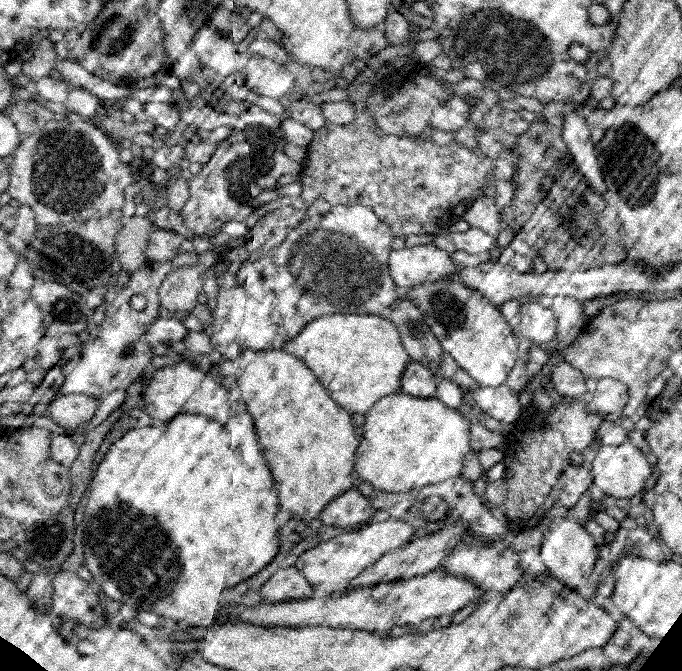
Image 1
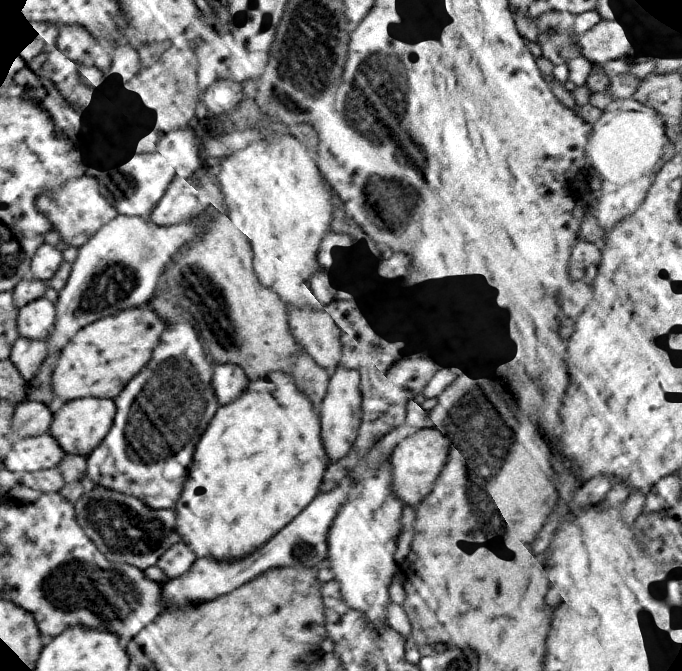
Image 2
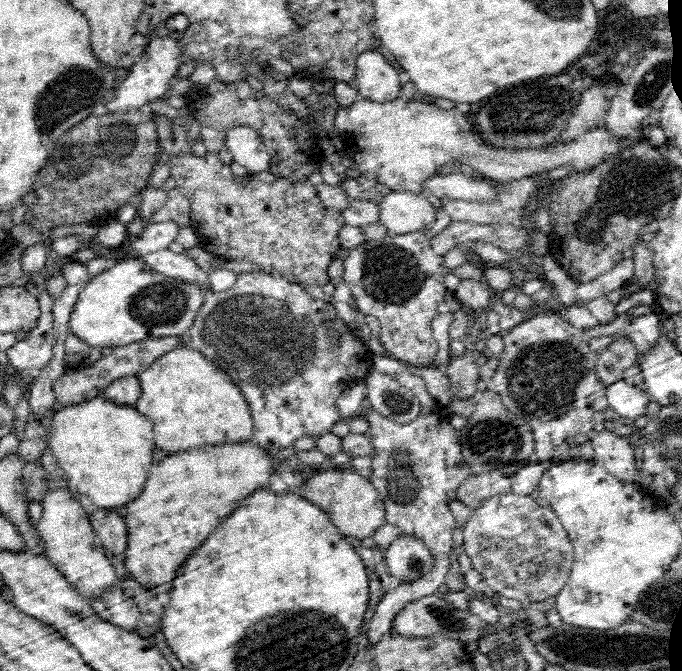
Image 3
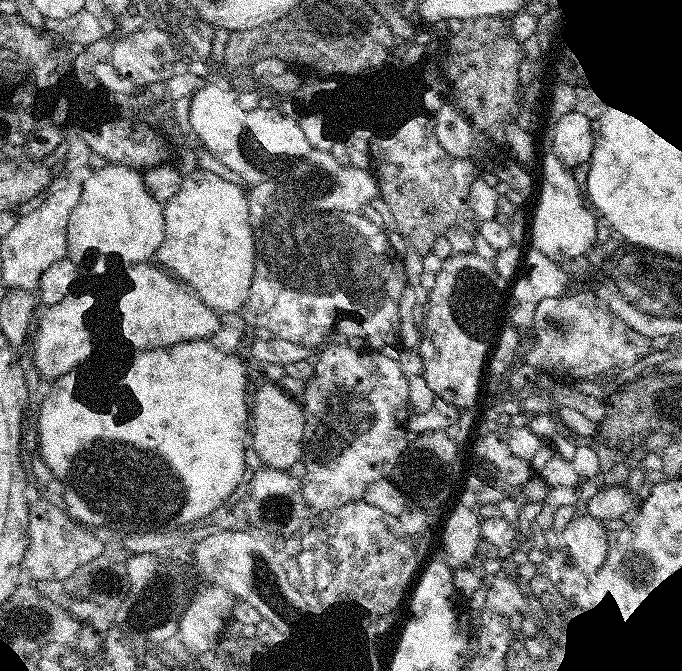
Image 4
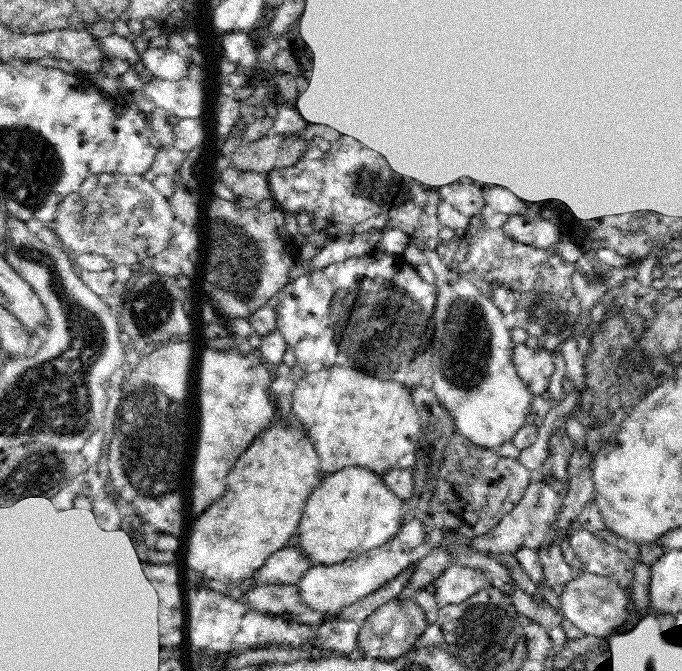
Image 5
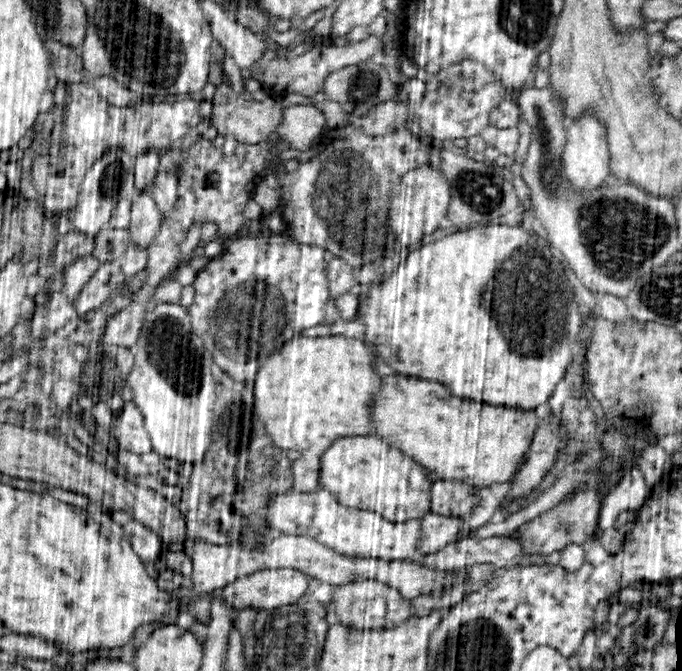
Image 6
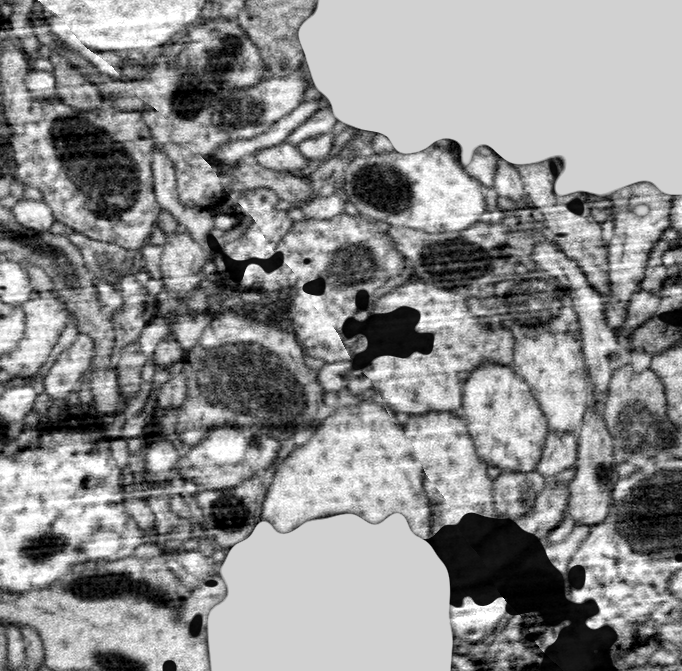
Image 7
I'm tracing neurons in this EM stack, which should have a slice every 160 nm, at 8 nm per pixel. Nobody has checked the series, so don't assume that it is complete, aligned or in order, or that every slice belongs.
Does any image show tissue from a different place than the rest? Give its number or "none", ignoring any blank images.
2

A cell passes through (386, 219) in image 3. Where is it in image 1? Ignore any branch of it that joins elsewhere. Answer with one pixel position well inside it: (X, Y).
(261, 76)

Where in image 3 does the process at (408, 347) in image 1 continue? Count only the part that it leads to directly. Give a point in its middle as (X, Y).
(76, 386)

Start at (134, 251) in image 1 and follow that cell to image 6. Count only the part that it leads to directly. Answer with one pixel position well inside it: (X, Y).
(247, 122)

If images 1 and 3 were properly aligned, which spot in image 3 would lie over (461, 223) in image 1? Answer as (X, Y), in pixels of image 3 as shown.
(179, 230)

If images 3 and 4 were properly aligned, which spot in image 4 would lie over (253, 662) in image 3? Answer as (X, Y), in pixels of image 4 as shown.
(78, 472)

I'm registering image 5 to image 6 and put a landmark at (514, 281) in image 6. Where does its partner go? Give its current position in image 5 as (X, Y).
(168, 405)

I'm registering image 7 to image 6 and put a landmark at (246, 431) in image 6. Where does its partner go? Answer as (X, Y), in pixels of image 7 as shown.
(460, 275)

